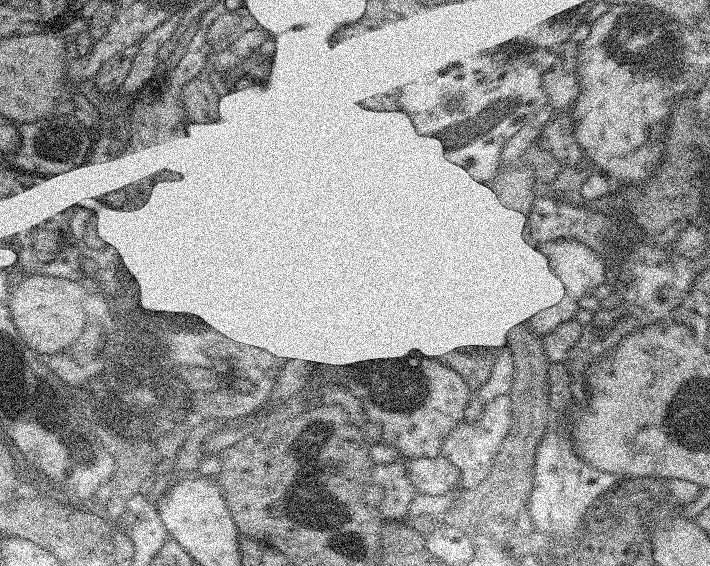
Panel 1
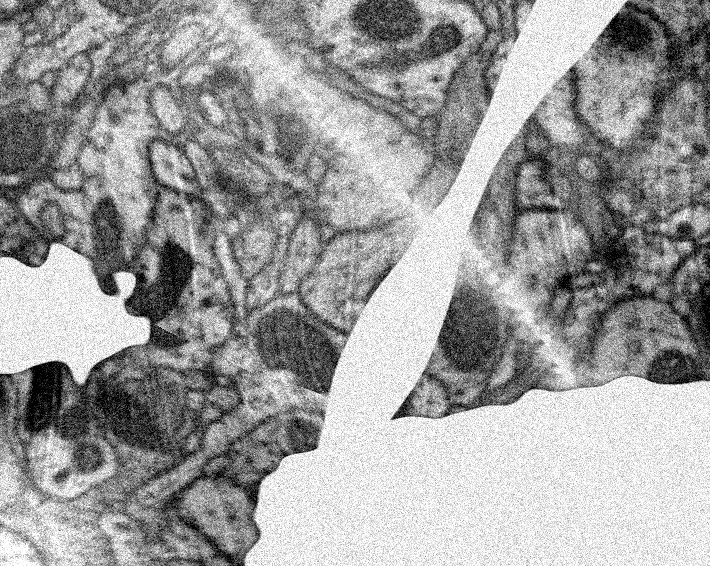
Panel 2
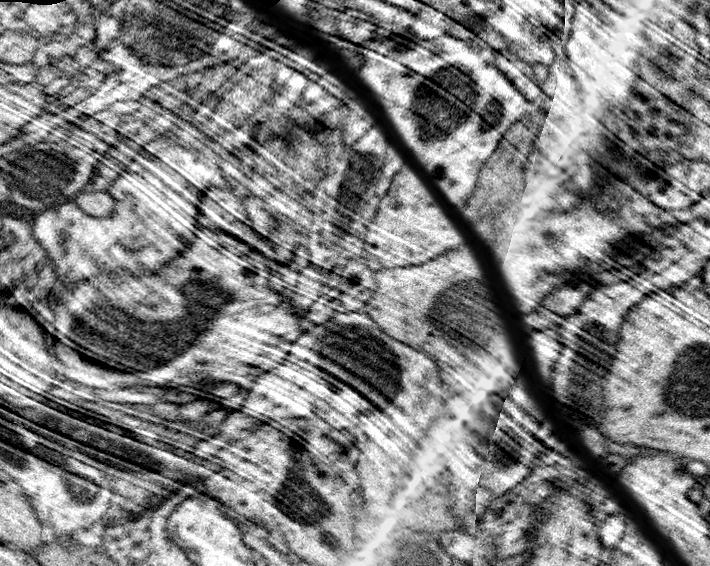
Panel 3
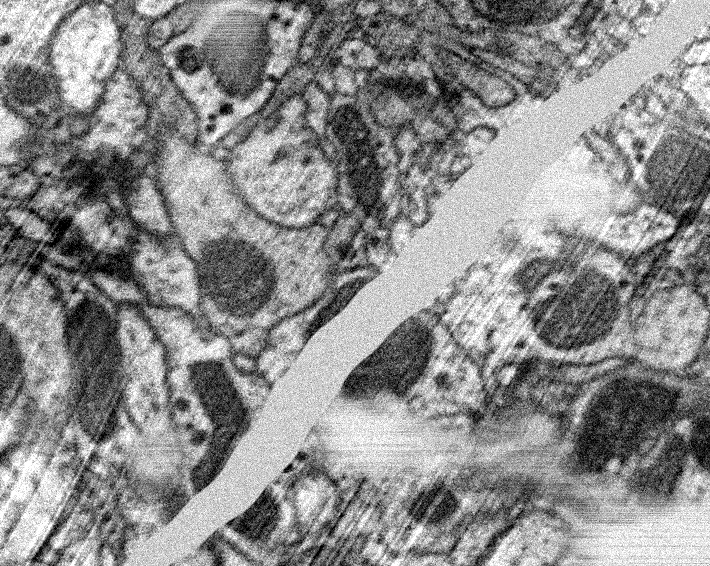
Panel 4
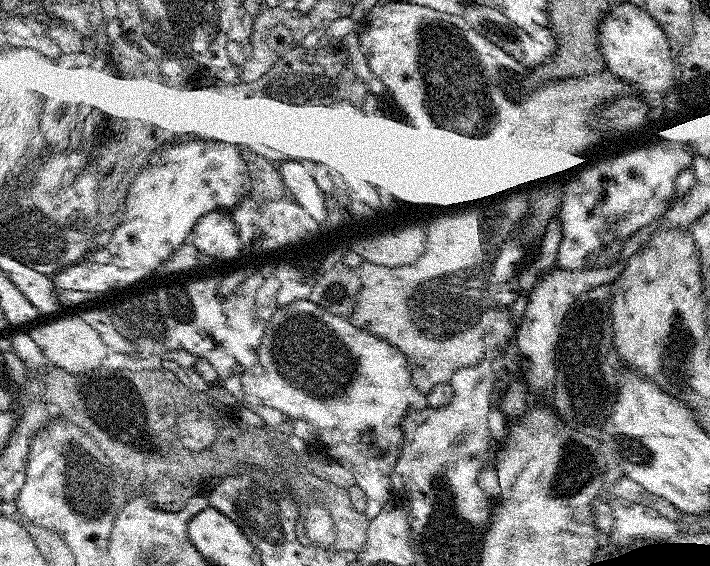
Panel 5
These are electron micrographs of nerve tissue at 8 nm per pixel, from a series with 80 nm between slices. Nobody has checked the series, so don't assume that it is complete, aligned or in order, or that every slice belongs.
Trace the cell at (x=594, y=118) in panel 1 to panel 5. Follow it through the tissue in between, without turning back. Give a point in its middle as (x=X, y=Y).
(x=639, y=51)

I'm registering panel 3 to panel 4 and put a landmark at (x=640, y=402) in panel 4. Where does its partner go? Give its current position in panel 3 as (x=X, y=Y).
(x=66, y=423)

